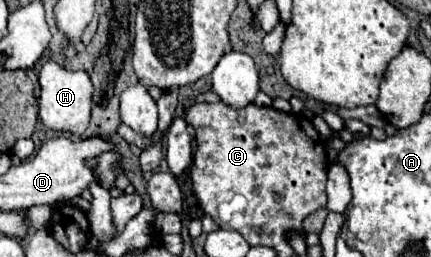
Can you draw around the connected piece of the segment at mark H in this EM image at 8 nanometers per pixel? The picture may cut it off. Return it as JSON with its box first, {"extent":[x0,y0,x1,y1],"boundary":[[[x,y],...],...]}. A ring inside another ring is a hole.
{"extent":[38,61,93,137],"boundary":[[[48,61],[38,75],[38,81],[42,91],[38,100],[39,117],[52,131],[66,131],[76,137],[80,137],[88,123],[90,123],[91,110],[93,107],[92,81],[86,71],[68,71],[60,67],[56,61]]]}

